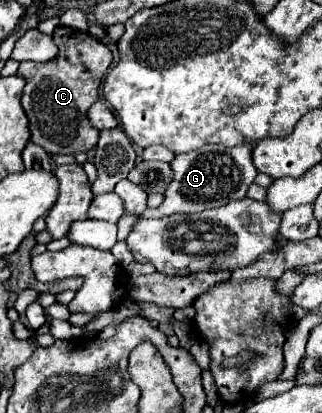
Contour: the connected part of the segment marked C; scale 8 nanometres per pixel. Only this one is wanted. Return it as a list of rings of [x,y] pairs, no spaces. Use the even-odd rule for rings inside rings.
[[[58,26],[52,38],[58,46],[58,56],[52,62],[20,62],[16,72],[26,80],[22,108],[28,116],[32,142],[42,146],[48,154],[86,152],[98,142],[98,130],[90,126],[86,112],[98,100],[100,84],[112,64],[112,52],[88,32],[64,26]]]

